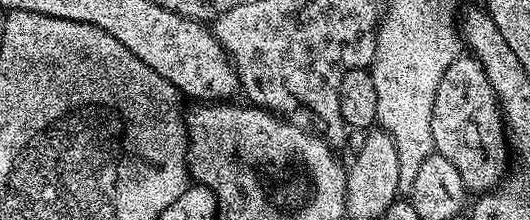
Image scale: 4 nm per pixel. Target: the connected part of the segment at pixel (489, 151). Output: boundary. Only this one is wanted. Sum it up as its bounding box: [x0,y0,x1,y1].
[433,55,509,195]

